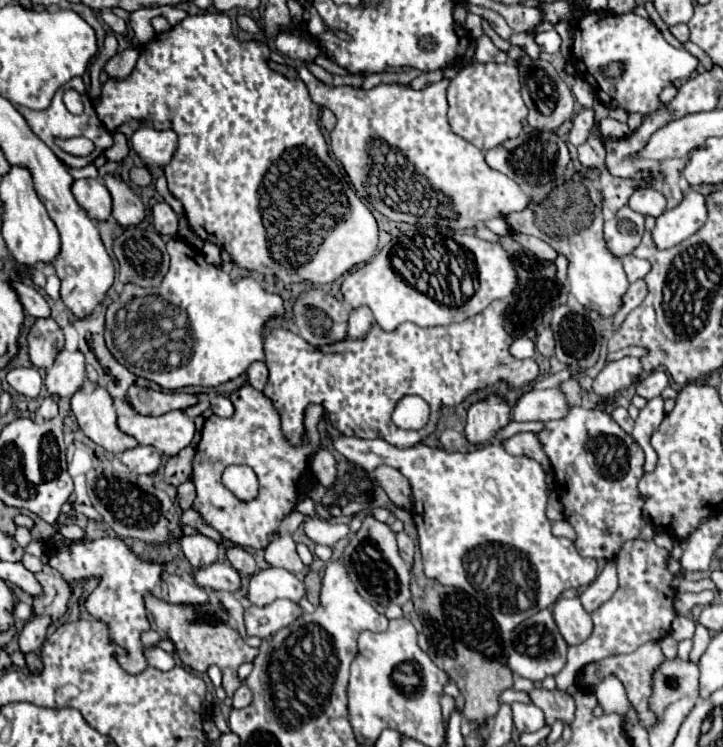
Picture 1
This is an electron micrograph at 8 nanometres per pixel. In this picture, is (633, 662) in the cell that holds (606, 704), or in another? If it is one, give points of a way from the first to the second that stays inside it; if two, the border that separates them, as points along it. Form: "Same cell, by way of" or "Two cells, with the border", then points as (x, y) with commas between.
Two cells, with the border (594, 691), (606, 677), (614, 676), (624, 685), (631, 706)

